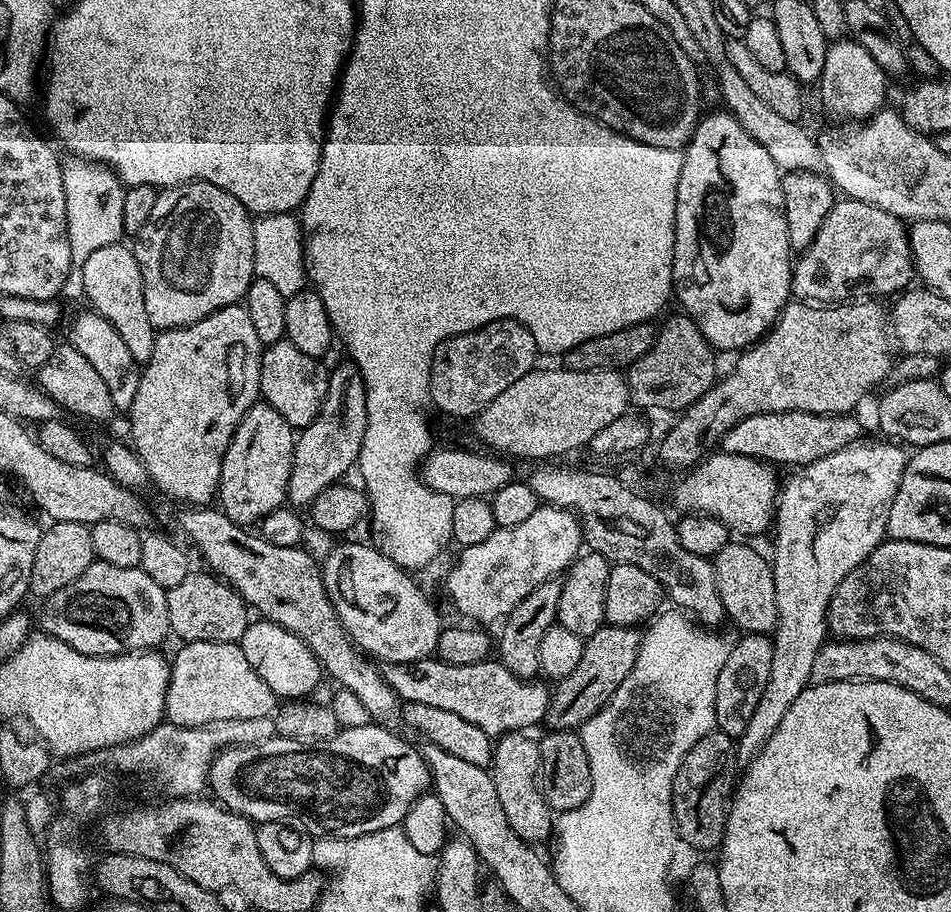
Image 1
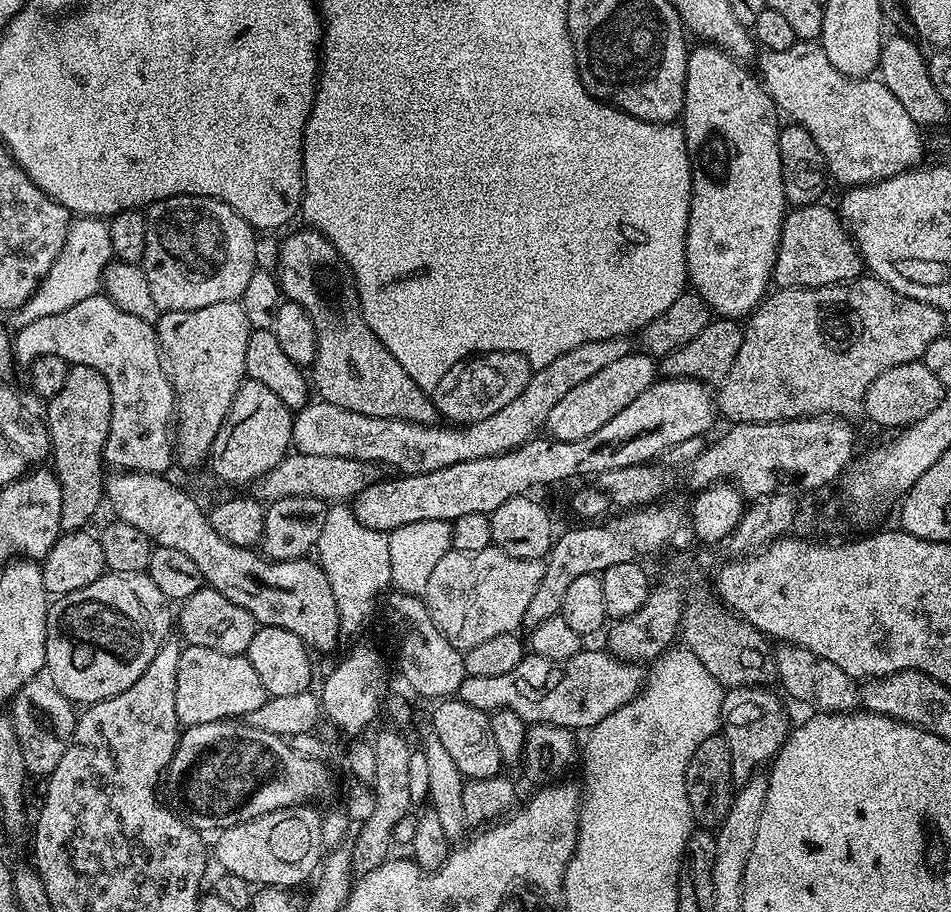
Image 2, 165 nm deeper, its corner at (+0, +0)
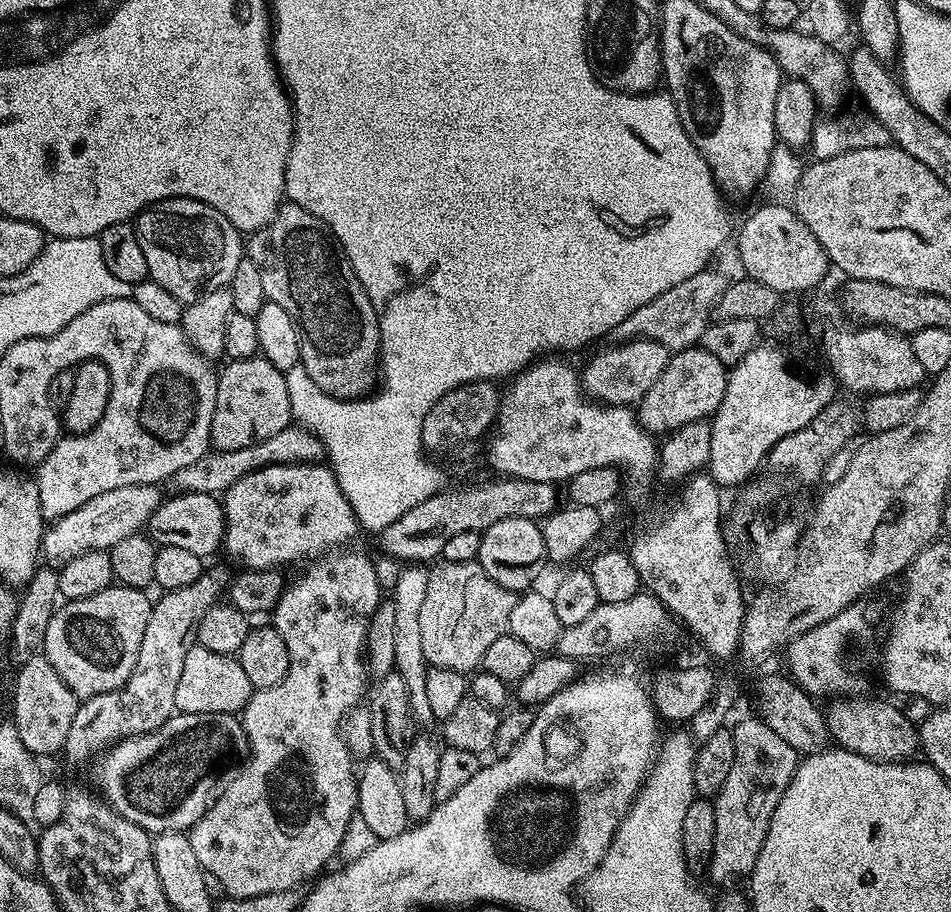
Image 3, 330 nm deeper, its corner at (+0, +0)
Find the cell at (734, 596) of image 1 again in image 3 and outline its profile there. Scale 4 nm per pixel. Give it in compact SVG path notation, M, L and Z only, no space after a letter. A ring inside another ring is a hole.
M836 698L826 708L829 737L839 747L871 760L904 762L918 752L920 734L915 723L911 724L898 709L884 700L869 698Z

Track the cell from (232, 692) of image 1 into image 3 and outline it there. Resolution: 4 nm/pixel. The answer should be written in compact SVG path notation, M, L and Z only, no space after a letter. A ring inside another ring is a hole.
M196 643L186 654L186 663L182 666L182 675L178 681L178 690L174 694L176 712L186 714L233 714L243 713L248 700L252 697L253 686L246 678L239 659L226 654L214 654Z

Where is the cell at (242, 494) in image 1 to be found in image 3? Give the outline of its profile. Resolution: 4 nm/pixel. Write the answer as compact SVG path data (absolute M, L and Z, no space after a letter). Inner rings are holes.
M257 354L241 360L228 360L225 365L218 372L218 398L212 423L212 448L215 451L254 446L254 442L262 442L293 423L284 373L270 366L267 358Z

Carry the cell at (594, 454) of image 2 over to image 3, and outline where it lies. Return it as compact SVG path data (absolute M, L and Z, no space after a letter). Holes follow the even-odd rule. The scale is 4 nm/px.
M699 346L669 355L666 370L639 402L640 425L653 434L667 434L690 422L708 420L722 406L728 373L729 369L710 350Z

